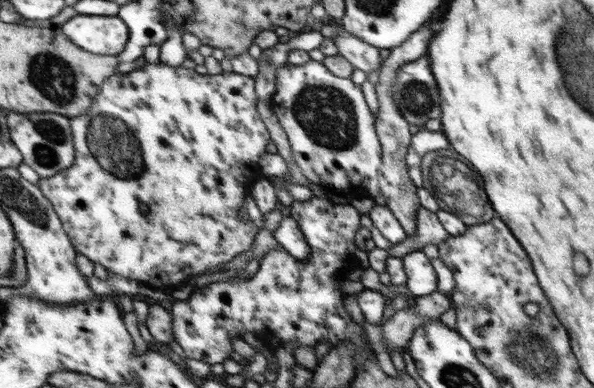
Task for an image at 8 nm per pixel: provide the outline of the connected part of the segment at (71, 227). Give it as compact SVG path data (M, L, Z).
M163 62L158 64L145 63L141 68L127 73L117 73L107 78L105 85L100 86L99 101L95 101L87 115L71 117L72 130L74 131L75 162L70 169L61 171L51 178L39 181L39 189L54 203L54 209L62 219L62 225L79 254L83 254L90 261L100 263L107 271L135 280L149 288L161 291L173 289L185 284L187 280L202 275L206 271L216 269L221 263L231 261L235 255L247 251L253 243L255 227L247 221L239 221L239 207L243 195L255 177L259 177L259 155L265 153L265 145L269 141L267 129L255 111L255 97L253 93L253 78L243 77L237 73L220 72L216 75L200 75L194 68L171 67Z

